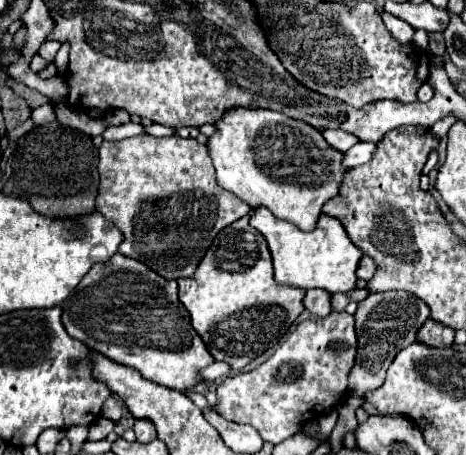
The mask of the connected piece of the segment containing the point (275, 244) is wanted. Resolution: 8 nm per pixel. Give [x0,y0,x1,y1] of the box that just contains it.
[250,207,362,293]

